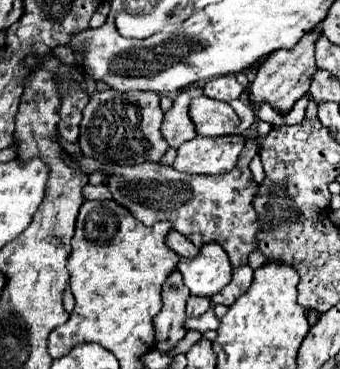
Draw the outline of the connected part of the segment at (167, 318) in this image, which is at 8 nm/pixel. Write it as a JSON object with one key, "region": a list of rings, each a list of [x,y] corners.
{"region":[[[178,269],[168,275],[162,287],[162,309],[154,319],[156,327],[156,347],[166,351],[172,345],[176,345],[180,339],[184,339],[184,319],[186,319],[186,299],[190,297],[188,287],[182,283],[182,275]]]}

